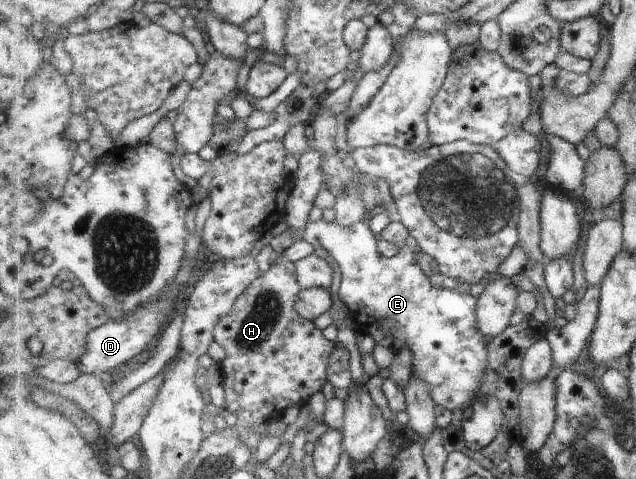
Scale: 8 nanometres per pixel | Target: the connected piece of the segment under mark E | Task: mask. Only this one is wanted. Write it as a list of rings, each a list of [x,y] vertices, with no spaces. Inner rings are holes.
[[[324,219],[310,222],[304,232],[304,240],[314,247],[322,247],[338,263],[342,271],[342,280],[338,296],[351,314],[356,329],[370,336],[374,343],[389,347],[397,353],[400,347],[407,345],[413,357],[413,370],[424,381],[429,383],[436,405],[445,407],[451,412],[466,408],[479,395],[483,377],[489,370],[488,339],[478,326],[478,300],[468,293],[456,289],[434,288],[429,277],[424,275],[420,265],[415,262],[416,253],[421,247],[416,242],[409,242],[400,247],[399,252],[388,259],[379,252],[379,241],[376,241],[367,220],[350,227],[341,226],[337,221],[327,222]]]

